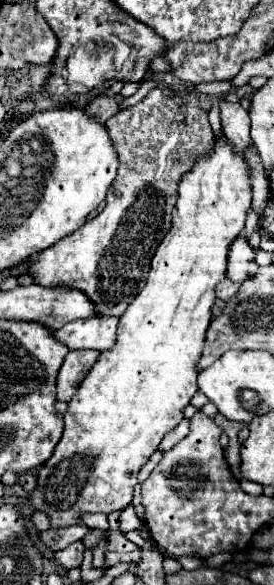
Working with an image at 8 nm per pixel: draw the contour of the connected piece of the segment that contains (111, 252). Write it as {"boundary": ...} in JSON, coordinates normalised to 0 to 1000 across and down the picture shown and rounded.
{"boundary":[[[558,150],[507,178],[485,185],[427,191],[391,205],[391,222],[405,246],[434,267],[434,287],[412,315],[391,328],[391,352],[339,376],[318,376],[303,390],[142,431],[106,448],[106,468],[128,485],[150,489],[237,489],[252,496],[303,499],[339,520],[354,540],[442,540],[449,526],[471,523],[536,482],[536,465],[551,458],[551,441],[573,421],[624,390],[624,359],[646,345],[646,318],[661,301],[690,294],[712,277],[777,260],[785,236],[755,205],[755,195],[712,178],[646,178],[631,168],[602,164],[580,150]]]}

